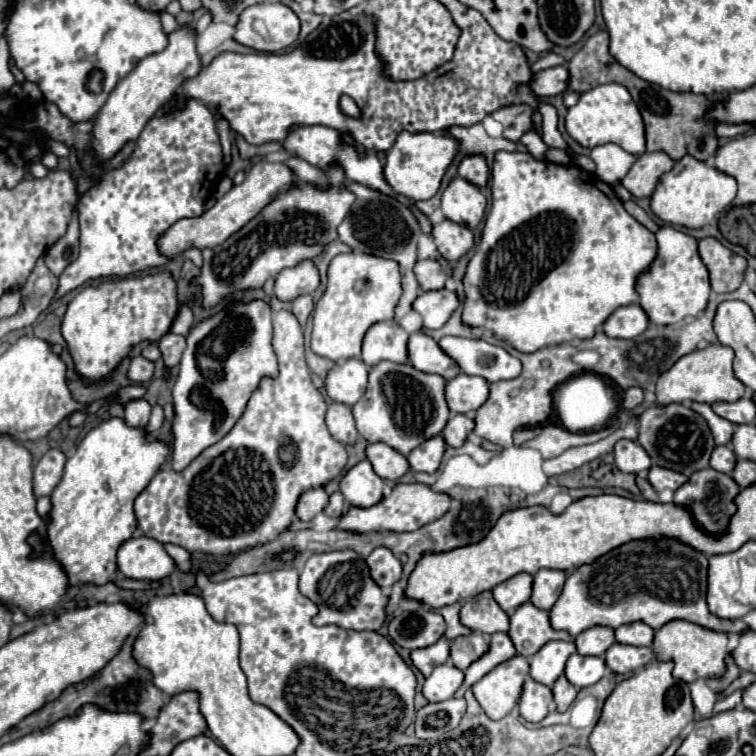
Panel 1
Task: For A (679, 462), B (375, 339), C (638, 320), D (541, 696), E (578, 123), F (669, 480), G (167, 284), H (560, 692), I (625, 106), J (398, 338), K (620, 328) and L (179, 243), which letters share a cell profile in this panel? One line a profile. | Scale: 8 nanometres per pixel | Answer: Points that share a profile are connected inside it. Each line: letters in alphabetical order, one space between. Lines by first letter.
A
B J
C K
D
E I
F
G
H
L

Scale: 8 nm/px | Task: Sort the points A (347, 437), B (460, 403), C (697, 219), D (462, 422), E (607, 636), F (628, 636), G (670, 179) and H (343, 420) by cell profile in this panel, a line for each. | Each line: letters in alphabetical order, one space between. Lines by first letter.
A H
B
C G
D
E
F

